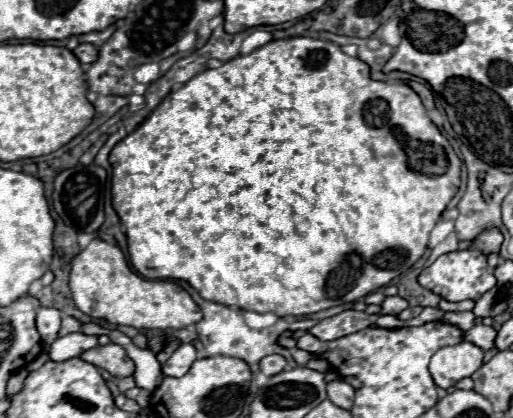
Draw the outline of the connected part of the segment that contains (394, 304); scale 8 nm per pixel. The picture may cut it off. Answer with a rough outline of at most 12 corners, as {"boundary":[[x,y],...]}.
{"boundary":[[400,296],[386,297],[384,314],[398,315],[408,307]]}

